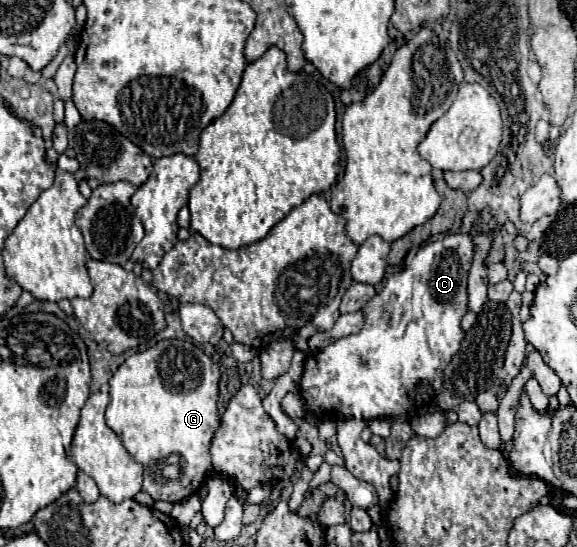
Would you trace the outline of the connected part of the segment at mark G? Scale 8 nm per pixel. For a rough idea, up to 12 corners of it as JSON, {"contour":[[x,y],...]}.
{"contour":[[160,340],[110,378],[106,424],[154,500],[192,496],[220,364]]}

